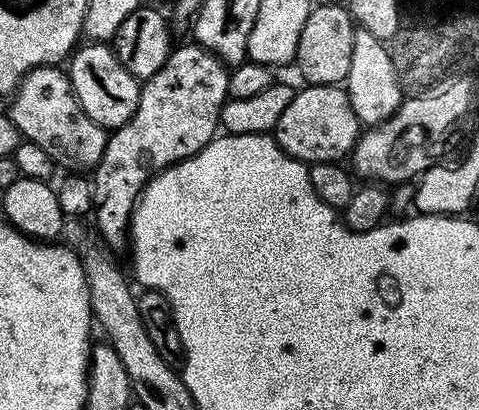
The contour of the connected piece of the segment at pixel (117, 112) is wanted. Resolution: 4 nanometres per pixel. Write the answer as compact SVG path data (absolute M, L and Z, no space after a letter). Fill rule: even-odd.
M88 41L85 44L85 47L80 45L73 50L66 67L72 92L90 121L98 121L98 125L106 129L126 125L126 121L134 117L134 109L138 109L141 80L136 79L120 64L107 42Z

